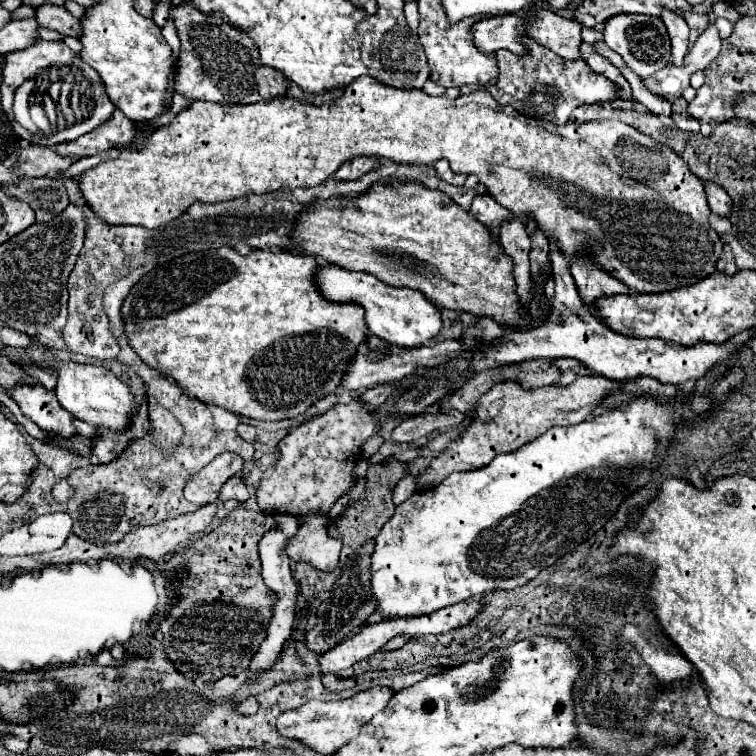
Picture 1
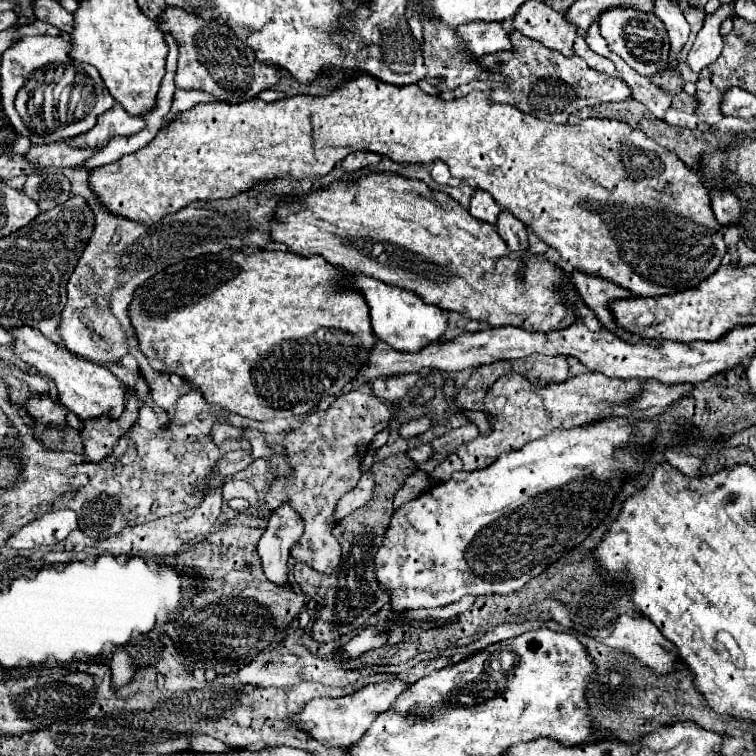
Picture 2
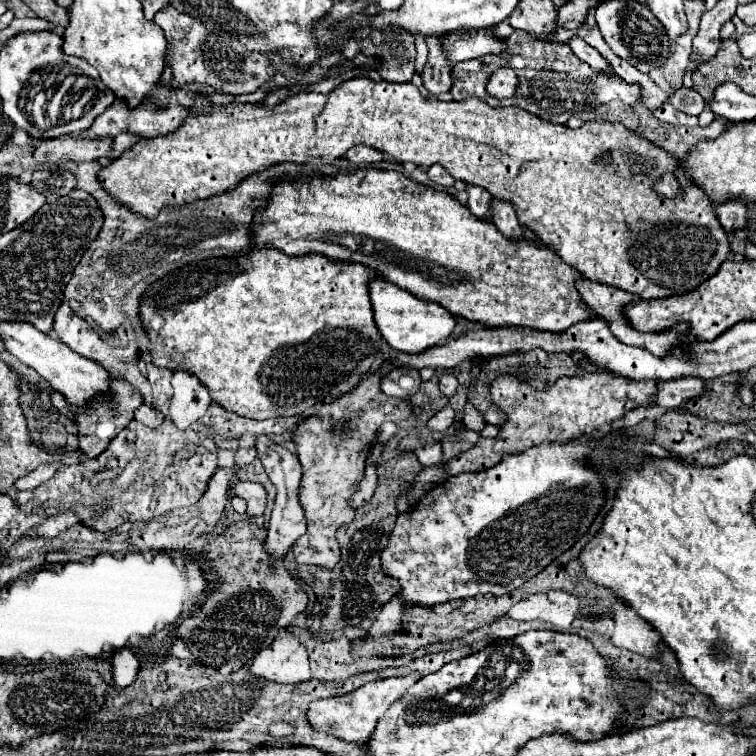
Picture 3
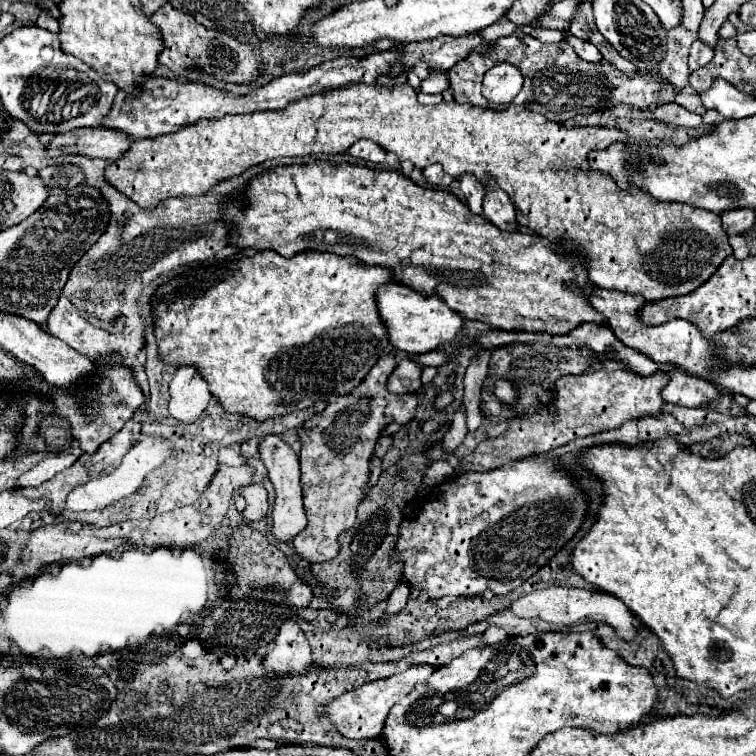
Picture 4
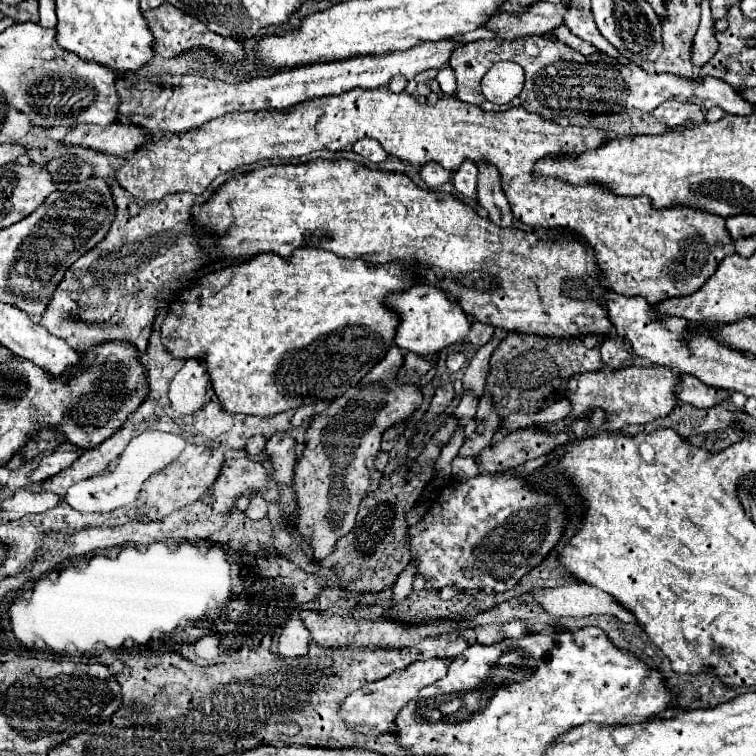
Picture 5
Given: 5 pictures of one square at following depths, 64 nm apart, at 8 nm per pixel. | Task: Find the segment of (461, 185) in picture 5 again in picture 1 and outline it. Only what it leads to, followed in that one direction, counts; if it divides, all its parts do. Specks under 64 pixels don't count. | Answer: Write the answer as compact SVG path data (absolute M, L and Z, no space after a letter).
M478 194L472 202L470 214L480 220L484 226L490 228L490 232L498 238L498 226L504 220L510 220L512 214L508 214L508 210L504 210L504 206L500 206L490 194Z

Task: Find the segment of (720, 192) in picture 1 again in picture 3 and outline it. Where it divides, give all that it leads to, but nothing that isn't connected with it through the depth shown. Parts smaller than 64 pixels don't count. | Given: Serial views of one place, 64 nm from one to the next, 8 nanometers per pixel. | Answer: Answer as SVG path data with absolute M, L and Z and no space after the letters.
M740 200L724 202L724 204L718 204L716 216L718 216L722 228L726 230L726 234L732 234L734 230L740 230L746 226L744 222L748 220L748 208Z

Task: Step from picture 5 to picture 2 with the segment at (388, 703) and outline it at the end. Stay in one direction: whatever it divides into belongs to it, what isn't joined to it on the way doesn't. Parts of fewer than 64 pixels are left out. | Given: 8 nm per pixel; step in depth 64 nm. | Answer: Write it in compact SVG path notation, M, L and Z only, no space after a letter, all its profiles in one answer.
M388 680L382 684L368 684L356 690L354 694L342 696L342 698L318 698L310 700L300 714L294 716L298 728L306 730L312 738L328 744L328 746L352 746L356 744L370 724L388 710L388 706L408 688L410 684L404 680Z

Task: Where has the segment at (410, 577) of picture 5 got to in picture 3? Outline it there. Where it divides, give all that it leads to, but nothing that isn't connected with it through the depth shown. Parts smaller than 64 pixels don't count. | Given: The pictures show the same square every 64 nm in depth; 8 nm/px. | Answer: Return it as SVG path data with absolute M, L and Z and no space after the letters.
M396 594L390 602L386 602L378 614L378 618L374 620L372 628L374 632L382 634L390 634L390 630L396 630L396 626L400 626L400 618L402 618L402 610L404 610L404 602L402 598Z

